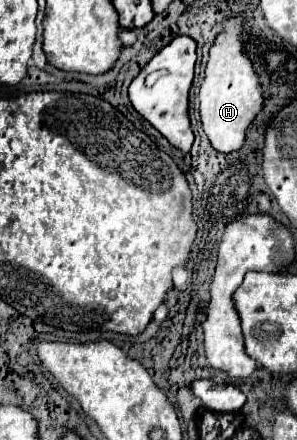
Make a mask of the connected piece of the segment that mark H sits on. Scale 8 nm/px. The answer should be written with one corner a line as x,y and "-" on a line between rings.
227,19
221,35
217,35
213,47
209,49
209,63
199,93
199,115
203,131
207,133
211,145
223,153
241,149
245,129
249,127
249,123
253,121
253,117
259,113
261,107
263,107
261,87
249,57
243,53
239,19

